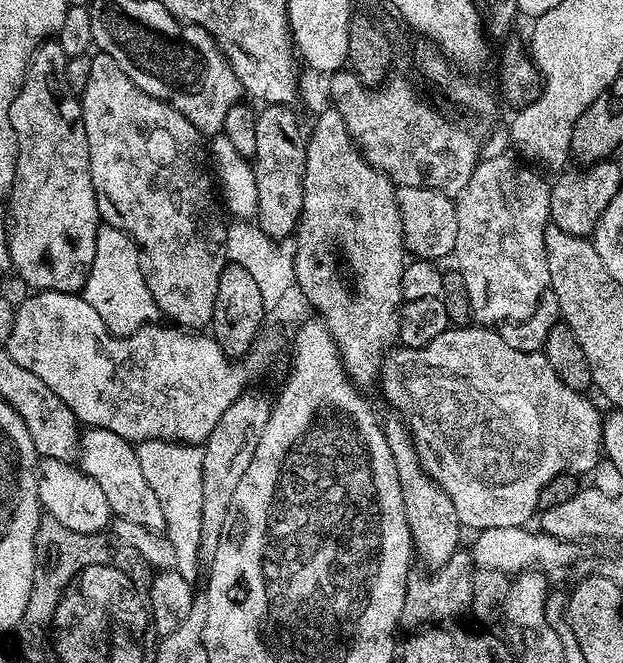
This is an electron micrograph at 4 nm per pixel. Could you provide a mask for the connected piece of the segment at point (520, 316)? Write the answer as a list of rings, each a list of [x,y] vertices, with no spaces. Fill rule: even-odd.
[[[508,156],[481,159],[470,182],[455,197],[458,242],[455,267],[466,282],[472,320],[480,326],[501,326],[526,319],[549,289],[546,230],[550,226],[550,184],[527,163]]]

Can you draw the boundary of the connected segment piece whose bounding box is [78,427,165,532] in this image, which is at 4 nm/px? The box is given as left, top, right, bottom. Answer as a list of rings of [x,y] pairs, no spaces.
[[[85,427],[80,434],[80,447],[78,449],[78,467],[85,476],[94,478],[98,486],[102,486],[103,493],[109,502],[109,510],[113,517],[130,522],[138,522],[138,526],[146,526],[155,532],[164,532],[164,515],[158,497],[154,490],[150,490],[150,482],[146,482],[146,474],[142,474],[142,462],[138,462],[135,447],[126,438],[114,434],[114,430]]]

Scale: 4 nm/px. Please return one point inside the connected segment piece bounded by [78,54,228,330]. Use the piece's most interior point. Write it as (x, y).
(152, 180)

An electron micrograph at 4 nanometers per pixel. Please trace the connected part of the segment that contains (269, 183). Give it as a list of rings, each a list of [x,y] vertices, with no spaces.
[[[269,104],[261,107],[256,113],[254,126],[254,146],[256,155],[251,161],[252,173],[258,186],[258,206],[254,224],[263,235],[272,240],[291,237],[300,223],[302,198],[304,197],[304,171],[306,170],[306,139],[305,129],[300,129],[300,120],[292,113],[293,109],[286,104]]]

